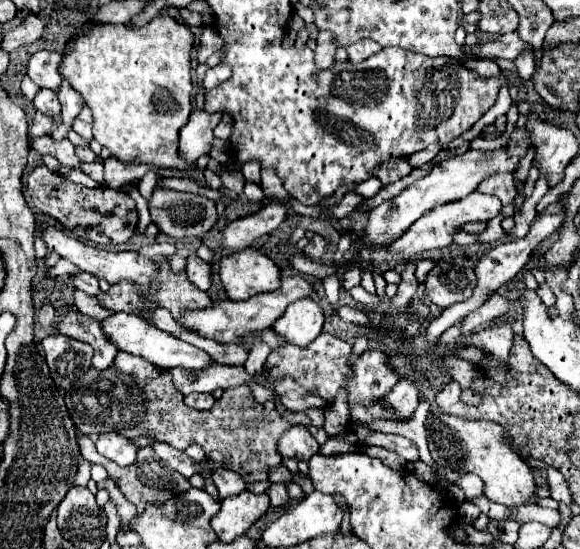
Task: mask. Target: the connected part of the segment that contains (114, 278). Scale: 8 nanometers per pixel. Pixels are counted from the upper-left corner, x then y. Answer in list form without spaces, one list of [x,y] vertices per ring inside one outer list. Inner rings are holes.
[[[45,226],[43,228],[43,240],[47,244],[47,248],[51,252],[57,252],[59,256],[71,260],[75,266],[79,266],[83,272],[89,272],[97,278],[107,280],[109,284],[117,284],[121,280],[131,280],[135,282],[135,286],[141,290],[143,300],[145,302],[155,302],[161,308],[169,310],[173,316],[179,316],[179,310],[187,310],[187,308],[199,308],[199,306],[209,306],[211,298],[207,296],[207,292],[199,290],[197,286],[193,286],[189,280],[185,270],[174,273],[170,267],[170,259],[163,257],[159,262],[151,262],[141,258],[137,252],[109,252],[109,250],[97,250],[93,246],[83,244],[81,240],[63,234],[63,230],[53,228],[53,226]],[[151,286],[157,286],[157,292],[151,290]]]

